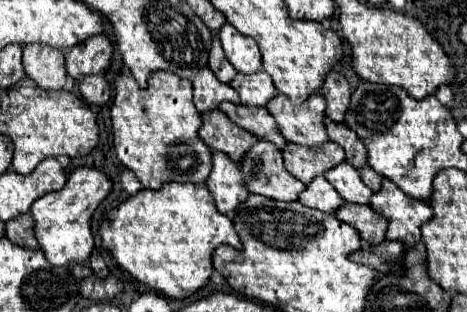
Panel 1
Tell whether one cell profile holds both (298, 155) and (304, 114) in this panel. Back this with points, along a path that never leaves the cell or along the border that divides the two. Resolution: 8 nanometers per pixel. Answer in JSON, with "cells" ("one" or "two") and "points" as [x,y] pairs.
{"cells":"two","points":[[285,141],[295,142],[296,144],[301,144],[302,146],[316,147],[320,144],[323,144],[324,142],[327,142],[329,139]]}

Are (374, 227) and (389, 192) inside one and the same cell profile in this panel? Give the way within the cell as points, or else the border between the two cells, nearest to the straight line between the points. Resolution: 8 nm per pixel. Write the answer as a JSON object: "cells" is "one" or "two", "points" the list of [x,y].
{"cells":"two","points":[[369,205],[370,208],[372,208],[373,213],[376,213],[379,217],[385,218],[385,241]]}

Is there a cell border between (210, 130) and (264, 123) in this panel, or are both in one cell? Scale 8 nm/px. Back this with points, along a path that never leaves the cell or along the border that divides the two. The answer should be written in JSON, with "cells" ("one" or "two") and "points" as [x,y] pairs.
{"cells":"two","points":[[217,109],[224,112],[240,128],[257,136],[257,139]]}

